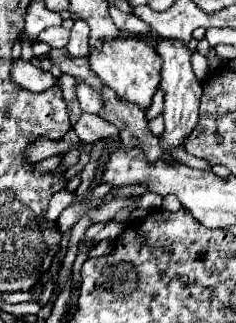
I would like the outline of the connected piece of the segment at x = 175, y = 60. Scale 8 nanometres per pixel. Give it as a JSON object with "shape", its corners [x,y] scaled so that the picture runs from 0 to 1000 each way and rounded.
{"shape":[[[678,121],[661,133],[661,158],[686,176],[686,257],[678,269],[695,276],[695,412],[678,418],[678,455],[695,467],[729,467],[780,443],[780,430],[805,418],[822,387],[839,381],[839,325],[847,325],[847,294],[856,294],[856,257],[831,245],[805,195],[814,158],[788,146],[771,127],[737,121]]]}

